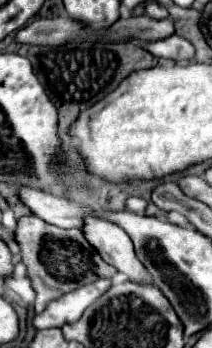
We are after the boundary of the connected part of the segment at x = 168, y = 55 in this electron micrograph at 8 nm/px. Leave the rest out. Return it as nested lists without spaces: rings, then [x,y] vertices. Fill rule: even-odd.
[[[170,35],[152,43],[142,43],[142,49],[146,49],[148,53],[152,53],[154,57],[162,57],[162,59],[172,59],[172,61],[190,61],[194,57],[194,47],[190,45],[190,41],[186,41],[184,37],[178,35]]]

